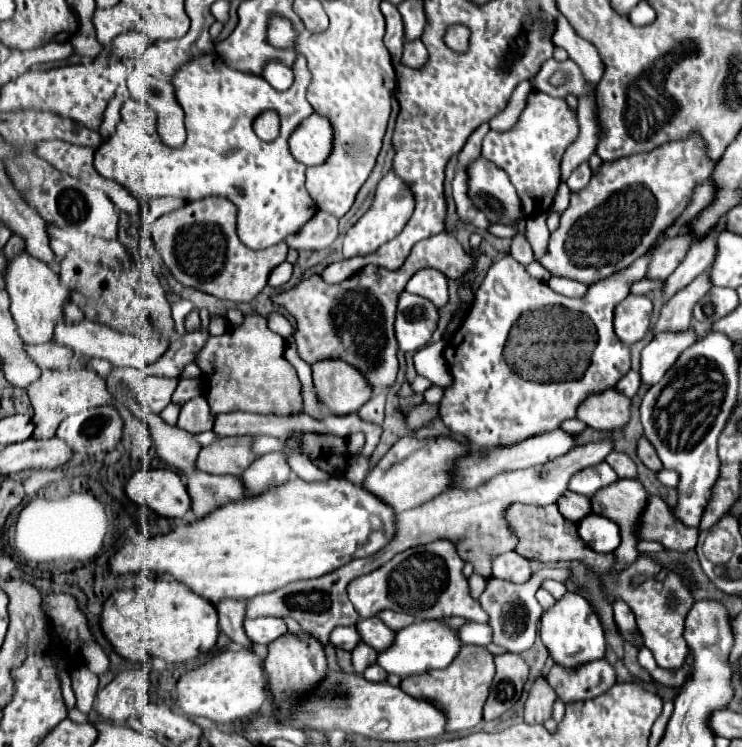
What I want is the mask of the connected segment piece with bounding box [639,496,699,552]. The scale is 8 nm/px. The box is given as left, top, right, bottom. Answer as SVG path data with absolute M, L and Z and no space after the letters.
M651 496L649 504L641 516L639 536L643 540L661 542L667 550L687 552L697 546L699 530L689 528L673 516L673 510L659 496Z

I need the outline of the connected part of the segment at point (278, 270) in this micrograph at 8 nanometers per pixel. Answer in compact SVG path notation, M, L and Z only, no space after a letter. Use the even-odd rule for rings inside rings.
M283 262L283 264L279 264L279 266L275 266L271 270L271 276L269 276L267 284L273 286L273 288L279 288L279 286L283 286L291 278L291 272L293 272L293 266L289 262Z

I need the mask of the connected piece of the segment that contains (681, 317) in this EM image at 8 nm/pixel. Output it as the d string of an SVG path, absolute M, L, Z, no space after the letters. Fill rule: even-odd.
M707 268L703 274L699 274L687 288L679 290L663 306L661 316L659 316L659 322L655 326L655 334L659 334L659 332L681 332L681 330L687 330L689 328L693 306L713 286L711 284L711 278L709 278L709 272L711 272L711 268Z

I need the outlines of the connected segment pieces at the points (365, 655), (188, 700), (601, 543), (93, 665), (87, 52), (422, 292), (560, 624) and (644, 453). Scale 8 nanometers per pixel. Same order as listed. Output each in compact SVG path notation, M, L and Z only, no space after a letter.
M365 642L357 644L357 648L353 650L353 666L355 666L357 674L363 674L367 666L375 664L375 660L377 660L377 654L379 654L379 652L377 652L375 648L367 646Z
M225 650L211 658L207 664L183 674L177 682L177 700L185 714L193 716L205 716L217 724L231 724L235 720L247 718L249 714L255 714L265 698L265 672L263 672L263 658L261 654L253 650Z
M591 514L579 522L579 536L595 552L613 552L621 542L621 532L615 522L605 516Z
M87 644L87 646L83 648L83 656L87 658L85 664L87 664L87 668L89 668L93 674L97 674L97 676L107 674L107 670L109 670L109 658L107 658L107 654L101 650L101 646Z
M73 36L71 44L75 46L75 52L79 56L89 56L97 58L101 52L105 52L105 46L101 46L95 38L85 38L85 36Z
M419 270L405 288L411 294L423 296L431 302L435 302L437 308L443 308L449 300L447 292L447 278L437 270Z
M575 592L565 594L561 600L557 600L557 604L551 610L543 614L539 634L553 662L569 670L579 668L591 660L601 660L605 658L605 652L607 652L603 628L597 614L591 610L589 602L583 600L583 596Z
M641 438L641 440L639 440L637 456L639 456L639 460L653 472L659 472L659 470L663 468L663 466L661 466L661 460L657 452L655 452L655 448L653 448L653 445L647 438Z

